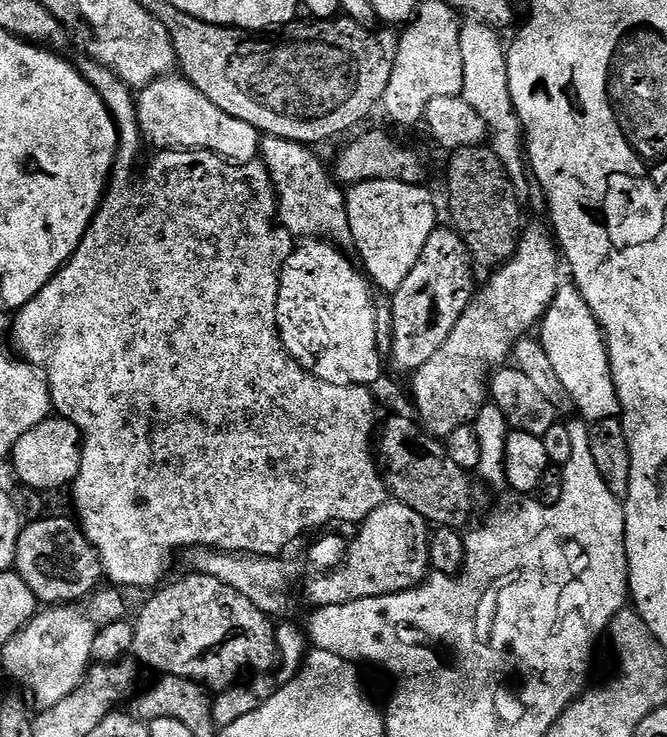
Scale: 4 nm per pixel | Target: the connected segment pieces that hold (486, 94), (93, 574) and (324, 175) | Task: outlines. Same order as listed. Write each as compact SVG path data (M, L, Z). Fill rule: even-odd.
M464 22L460 26L460 45L462 46L462 70L464 71L464 91L462 99L470 102L478 114L486 122L490 136L490 147L500 156L504 162L521 159L522 156L522 132L520 119L516 116L516 107L512 101L512 95L508 89L508 58L505 45L500 45L497 29L487 28L485 24Z
M45 515L43 520L33 520L21 527L20 549L16 552L14 570L22 582L34 590L41 605L71 605L80 602L83 596L91 597L101 587L100 556L96 547L84 537L75 519L52 515Z
M273 138L263 141L262 163L276 190L279 223L293 238L327 238L337 246L351 245L352 231L345 189L312 152L315 151L309 145L296 141Z

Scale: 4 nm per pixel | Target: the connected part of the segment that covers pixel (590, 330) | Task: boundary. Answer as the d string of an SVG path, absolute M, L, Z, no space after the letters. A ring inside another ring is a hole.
M561 283L554 302L540 323L541 330L538 338L554 365L561 389L568 393L573 405L576 404L581 414L579 417L586 422L592 416L599 420L615 419L622 409L609 366L603 329L573 283Z

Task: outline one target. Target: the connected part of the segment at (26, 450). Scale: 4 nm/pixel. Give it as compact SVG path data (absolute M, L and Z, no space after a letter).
M50 418L18 438L10 457L10 465L12 464L17 478L20 479L17 481L23 487L51 494L55 488L67 489L71 485L80 473L83 458L80 431L66 419Z

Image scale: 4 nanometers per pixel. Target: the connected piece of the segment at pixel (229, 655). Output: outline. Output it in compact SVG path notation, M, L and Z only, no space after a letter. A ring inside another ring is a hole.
M193 574L177 584L165 583L149 596L152 597L145 602L140 617L134 620L134 656L141 665L149 664L164 676L180 676L184 680L193 680L208 690L230 688L249 674L266 674L262 672L277 667L278 649L273 621L265 612L258 610L258 606L254 606L250 598L242 598L238 590L230 590L226 582Z

